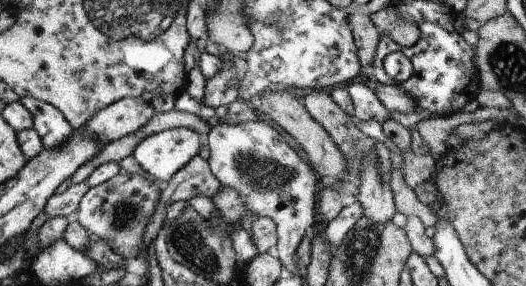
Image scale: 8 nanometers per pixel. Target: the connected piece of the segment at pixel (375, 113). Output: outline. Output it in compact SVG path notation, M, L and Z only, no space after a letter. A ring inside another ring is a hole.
M354 83L344 86L350 96L353 105L353 117L355 121L374 120L380 125L390 118L390 112L378 101L375 91L369 89L366 84Z

